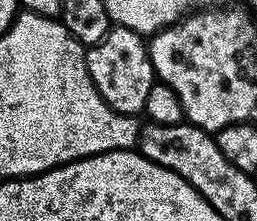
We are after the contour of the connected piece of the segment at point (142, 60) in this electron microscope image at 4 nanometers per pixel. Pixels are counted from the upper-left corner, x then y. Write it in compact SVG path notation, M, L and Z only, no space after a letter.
M113 25L111 30L106 32L106 36L98 44L87 47L86 64L94 84L98 88L100 95L110 104L112 110L119 114L139 115L146 104L146 96L150 96L150 88L153 82L157 81L155 72L152 70L152 61L148 55L148 42L141 35L135 34L130 28Z

